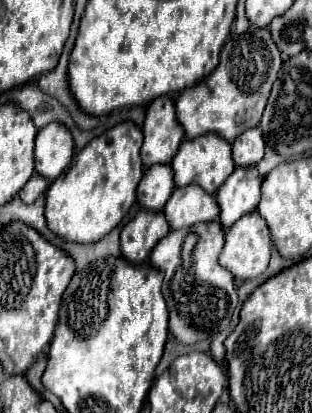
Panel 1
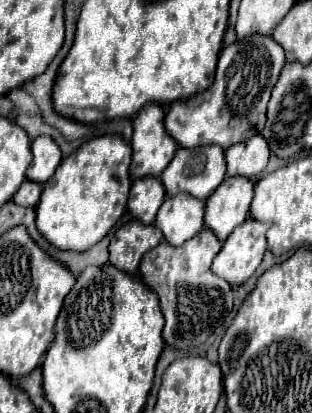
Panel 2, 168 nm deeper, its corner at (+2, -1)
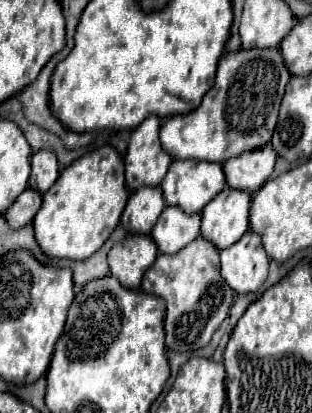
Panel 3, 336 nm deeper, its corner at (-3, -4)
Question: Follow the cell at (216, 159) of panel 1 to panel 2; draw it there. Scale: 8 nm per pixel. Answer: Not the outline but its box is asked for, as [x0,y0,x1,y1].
[160,146,226,200]

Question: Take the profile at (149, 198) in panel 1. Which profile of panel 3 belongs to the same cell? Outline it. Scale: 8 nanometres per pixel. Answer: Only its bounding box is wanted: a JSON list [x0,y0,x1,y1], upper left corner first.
[121,185,165,235]

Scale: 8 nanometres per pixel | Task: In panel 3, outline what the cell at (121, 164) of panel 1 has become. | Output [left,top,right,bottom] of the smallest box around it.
[33,145,127,259]

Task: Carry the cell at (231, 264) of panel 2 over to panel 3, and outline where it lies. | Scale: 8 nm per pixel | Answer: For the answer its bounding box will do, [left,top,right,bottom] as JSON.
[221,231,269,293]

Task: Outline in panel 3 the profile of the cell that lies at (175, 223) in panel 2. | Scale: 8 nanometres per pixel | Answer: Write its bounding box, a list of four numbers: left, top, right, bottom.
[153,205,201,253]

